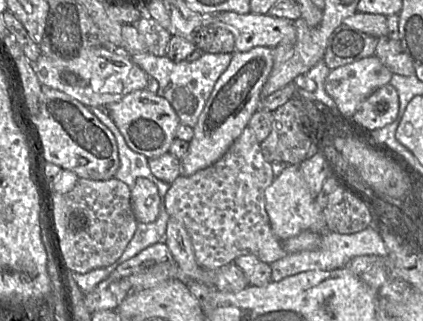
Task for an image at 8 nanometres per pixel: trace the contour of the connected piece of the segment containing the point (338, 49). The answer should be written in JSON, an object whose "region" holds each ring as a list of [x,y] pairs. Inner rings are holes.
{"region":[[[346,25],[330,35],[323,62],[330,70],[374,56],[378,39]]]}

